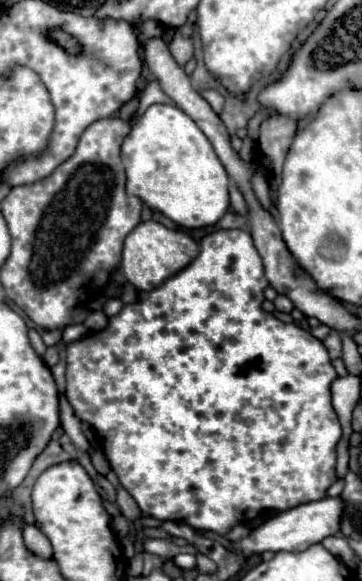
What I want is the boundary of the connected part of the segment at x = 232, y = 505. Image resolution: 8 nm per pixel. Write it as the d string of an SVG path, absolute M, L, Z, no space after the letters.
M239 229L215 231L205 235L199 245L201 251L189 267L167 279L159 289L143 291L139 301L125 305L119 315L109 319L109 325L103 331L85 335L67 345L67 399L75 417L95 429L111 469L117 473L127 493L137 501L143 515L151 515L161 521L183 521L193 529L207 529L223 535L235 523L253 521L261 511L287 511L301 503L323 499L327 487L335 481L337 443L343 431L331 405L329 385L337 373L329 361L325 345L305 329L293 323L283 323L261 309L263 289L269 283L263 275L263 263L251 235Z

